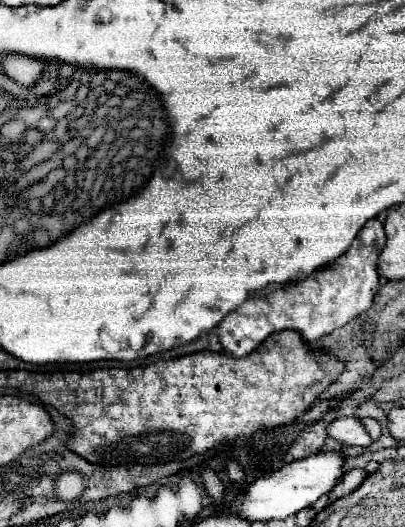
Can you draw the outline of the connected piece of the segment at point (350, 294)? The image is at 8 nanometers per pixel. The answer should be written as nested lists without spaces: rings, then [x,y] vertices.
[[[370,219],[350,245],[350,249],[332,261],[328,267],[314,271],[310,277],[290,283],[267,297],[252,297],[244,301],[238,309],[246,309],[244,313],[234,311],[230,317],[218,325],[218,339],[226,353],[234,357],[244,357],[252,353],[268,335],[294,329],[298,331],[306,343],[318,341],[320,337],[332,333],[334,329],[350,323],[354,317],[370,309],[372,299],[378,291],[378,269],[376,261],[386,243],[384,227],[378,219]]]

